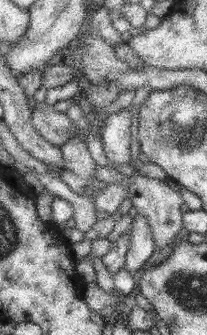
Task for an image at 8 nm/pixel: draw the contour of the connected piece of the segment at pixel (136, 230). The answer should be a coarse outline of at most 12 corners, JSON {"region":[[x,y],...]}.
{"region":[[137,214],[128,238],[126,266],[138,277],[155,251],[147,217]]}

